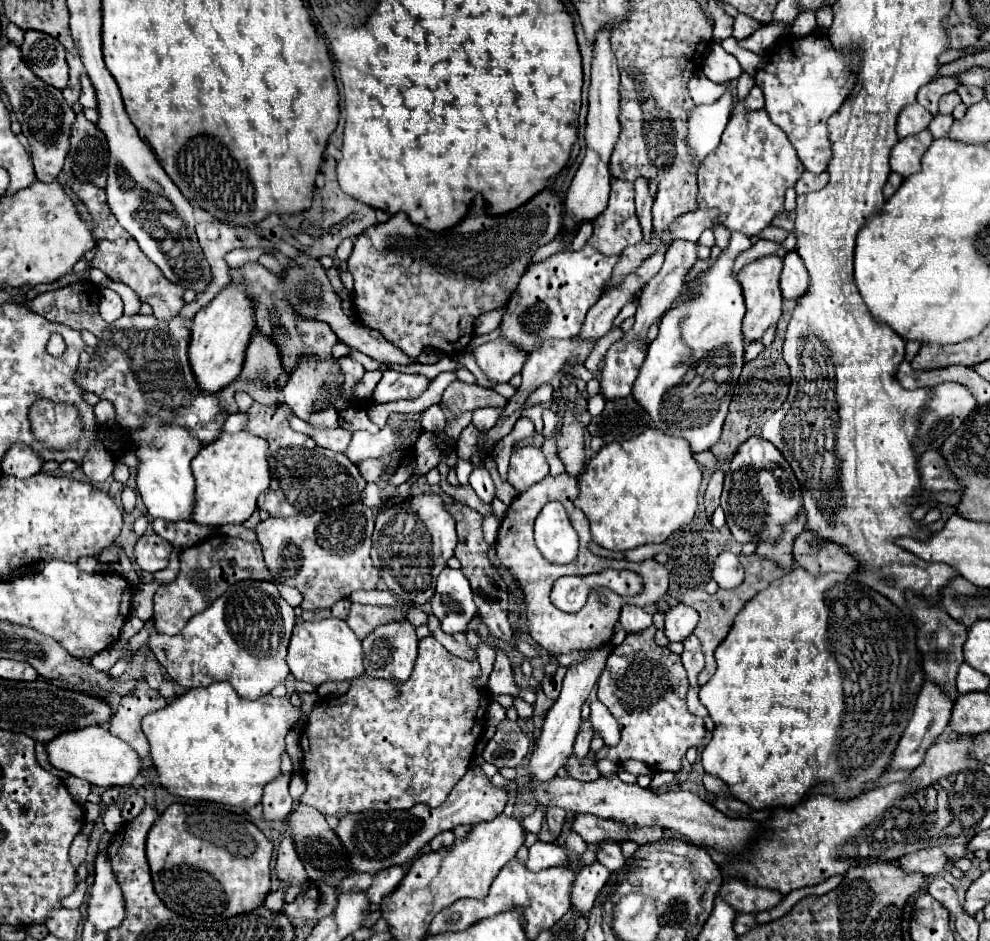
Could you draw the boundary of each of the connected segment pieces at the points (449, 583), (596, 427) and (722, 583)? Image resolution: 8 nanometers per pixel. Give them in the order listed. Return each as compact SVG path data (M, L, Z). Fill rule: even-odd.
M445 568L439 574L431 606L445 634L465 632L467 624L477 614L477 606L473 602L469 580L463 576L461 570Z
M625 398L613 400L613 404L605 404L605 410L591 418L589 432L591 436L603 438L605 444L611 444L635 438L649 426L649 414L633 398Z
M721 552L713 566L713 580L719 588L737 588L743 582L743 568L733 552Z

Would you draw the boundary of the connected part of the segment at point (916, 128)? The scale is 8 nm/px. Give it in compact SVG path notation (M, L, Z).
M911 104L905 110L901 110L899 118L897 118L897 136L899 138L907 138L913 136L921 130L925 130L931 122L931 114L921 106L921 104Z

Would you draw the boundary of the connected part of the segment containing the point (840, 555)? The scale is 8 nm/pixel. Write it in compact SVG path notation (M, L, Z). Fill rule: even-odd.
M801 532L793 542L793 558L795 562L811 574L825 574L825 572L841 572L841 574L855 574L859 572L859 562L841 548L841 544L827 542L815 532Z

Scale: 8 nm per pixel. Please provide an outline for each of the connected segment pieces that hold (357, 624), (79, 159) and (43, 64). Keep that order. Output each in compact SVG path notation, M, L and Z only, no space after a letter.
M351 604L347 624L357 634L359 640L363 640L373 628L387 624L391 620L407 620L407 612L403 608L395 606L367 606L367 604Z
M79 112L69 138L69 158L73 164L73 174L83 182L105 188L107 156L109 152L103 132L95 124L87 122L83 112Z
M29 30L21 44L25 64L47 84L63 90L69 82L69 68L65 62L65 48L49 34Z

